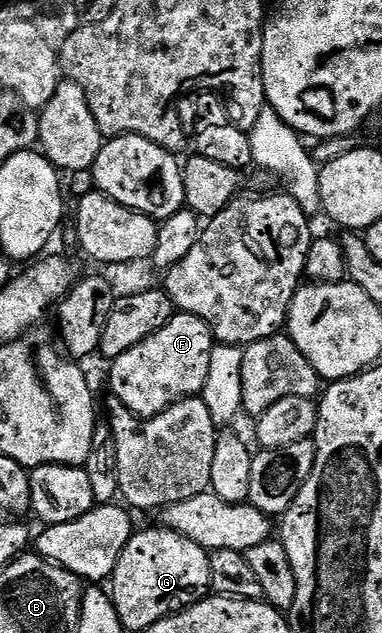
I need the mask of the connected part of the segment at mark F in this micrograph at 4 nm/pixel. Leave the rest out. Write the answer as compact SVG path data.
M176 312L175 317L161 327L161 331L149 335L149 339L137 343L137 347L131 347L125 355L110 362L114 400L136 417L146 419L161 415L186 397L202 394L209 379L209 361L216 344L205 319Z

